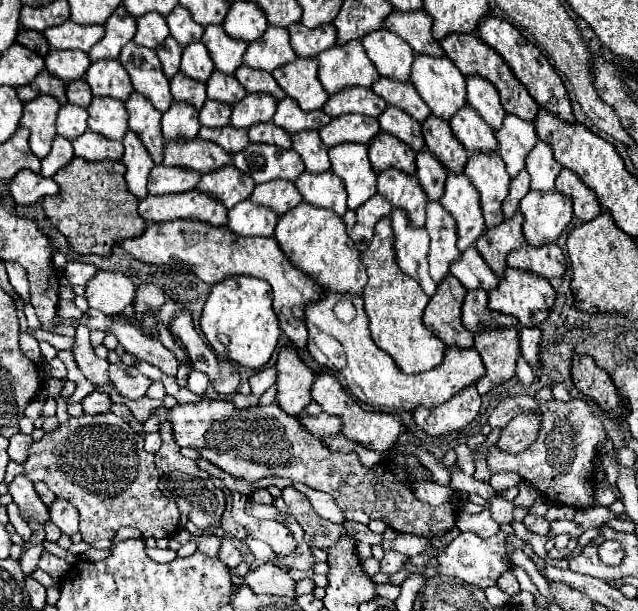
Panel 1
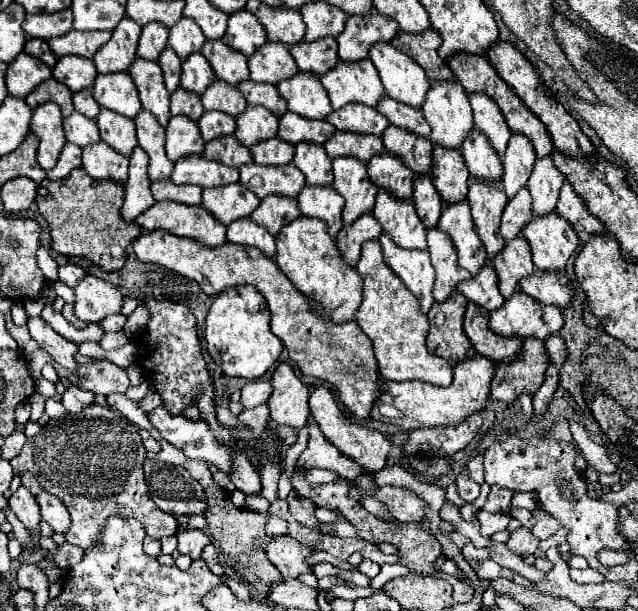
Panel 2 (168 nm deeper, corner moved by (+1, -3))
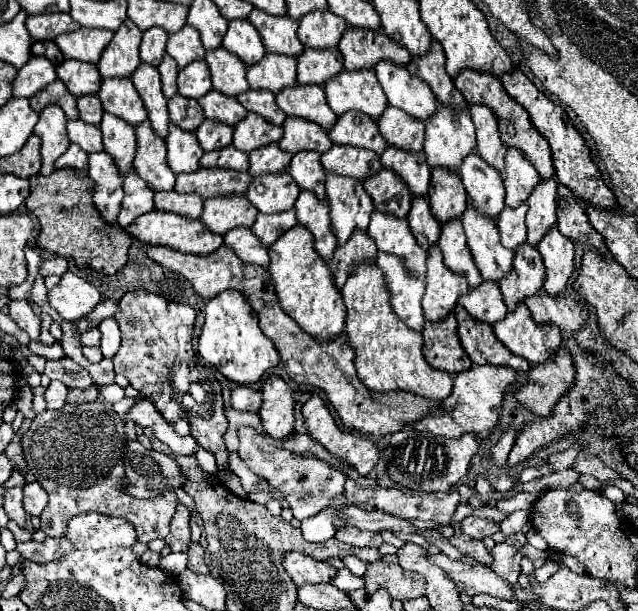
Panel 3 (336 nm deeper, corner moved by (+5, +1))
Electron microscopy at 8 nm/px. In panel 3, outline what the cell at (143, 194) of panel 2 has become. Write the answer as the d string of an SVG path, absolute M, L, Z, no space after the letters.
M130 170L124 178L124 202L118 214L118 224L126 228L138 216L150 212L154 208L152 196L154 192L146 186L146 182L134 170Z

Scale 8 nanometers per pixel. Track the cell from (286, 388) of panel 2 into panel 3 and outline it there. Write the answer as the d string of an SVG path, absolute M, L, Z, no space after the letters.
M268 376L262 386L262 406L260 420L264 434L274 440L284 440L294 432L294 400L288 384L278 376Z

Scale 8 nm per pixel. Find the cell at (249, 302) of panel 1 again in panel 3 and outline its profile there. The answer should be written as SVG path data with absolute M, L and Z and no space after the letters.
M226 290L206 304L206 322L198 342L200 356L236 384L256 384L264 372L280 364L274 344L258 328L248 300L238 290Z

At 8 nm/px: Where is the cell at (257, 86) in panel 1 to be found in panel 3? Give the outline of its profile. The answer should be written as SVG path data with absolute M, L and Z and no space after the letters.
M248 90L248 92L238 96L238 102L248 112L264 116L274 126L282 126L282 122L286 120L286 114L276 106L276 96L266 92L266 90Z

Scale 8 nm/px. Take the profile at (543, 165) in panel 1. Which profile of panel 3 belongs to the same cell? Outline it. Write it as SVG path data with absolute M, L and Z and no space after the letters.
M542 180L534 192L528 198L528 212L526 212L526 226L528 226L528 244L538 246L538 242L544 238L544 234L554 228L556 224L556 186L558 180Z

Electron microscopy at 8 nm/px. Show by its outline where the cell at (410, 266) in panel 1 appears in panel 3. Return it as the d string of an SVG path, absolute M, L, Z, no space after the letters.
M380 252L376 258L378 268L384 272L384 282L390 292L390 306L402 322L416 332L424 330L422 294L426 288L424 280L416 280L404 268L402 258Z

